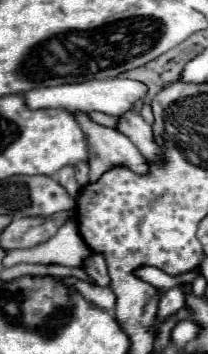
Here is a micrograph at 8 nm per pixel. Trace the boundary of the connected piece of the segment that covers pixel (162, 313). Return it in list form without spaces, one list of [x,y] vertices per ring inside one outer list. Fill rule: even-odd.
[[[182,285],[170,289],[170,291],[164,291],[160,295],[160,301],[158,301],[158,313],[156,313],[156,323],[162,323],[166,321],[168,317],[176,315],[180,309],[184,307],[184,291],[182,291]]]

